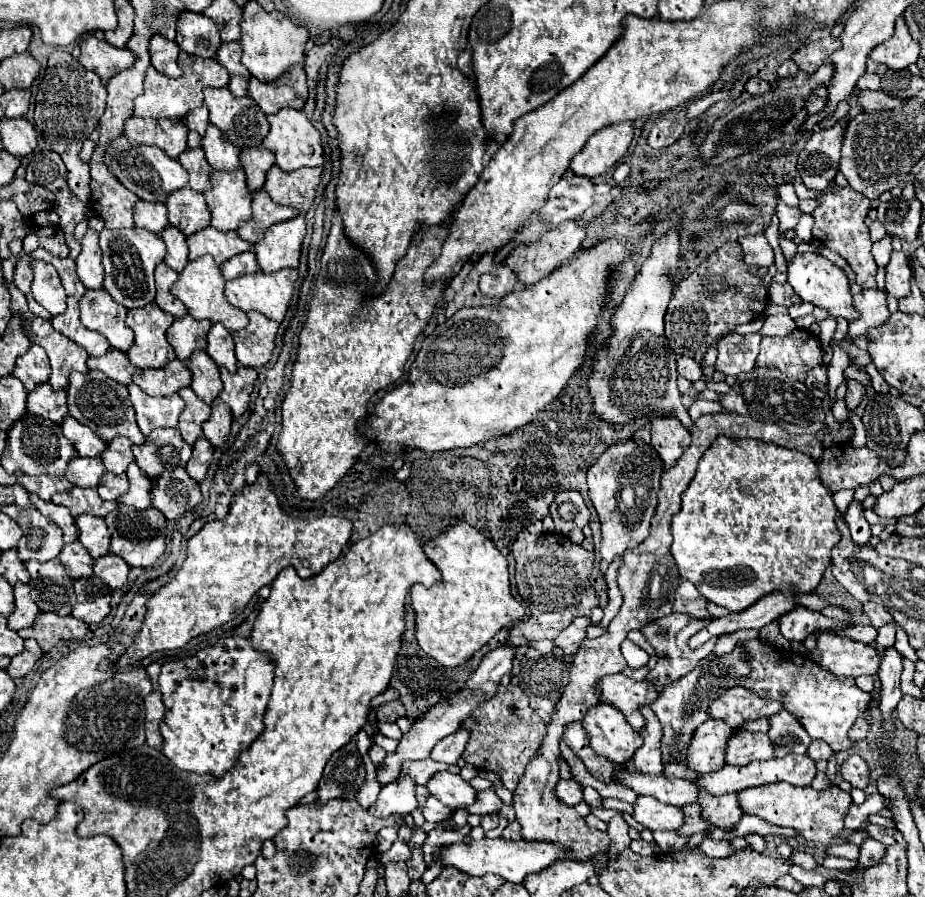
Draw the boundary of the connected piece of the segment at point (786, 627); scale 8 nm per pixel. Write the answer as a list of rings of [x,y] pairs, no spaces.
[[[798,605],[796,609],[792,609],[790,613],[784,613],[780,619],[778,619],[778,627],[780,627],[780,633],[788,639],[788,641],[804,641],[810,633],[818,631],[818,629],[824,629],[824,631],[832,631],[832,629],[842,629],[846,627],[842,621],[836,621],[836,619],[828,619],[824,617],[822,613],[818,611],[810,611],[802,605]]]

